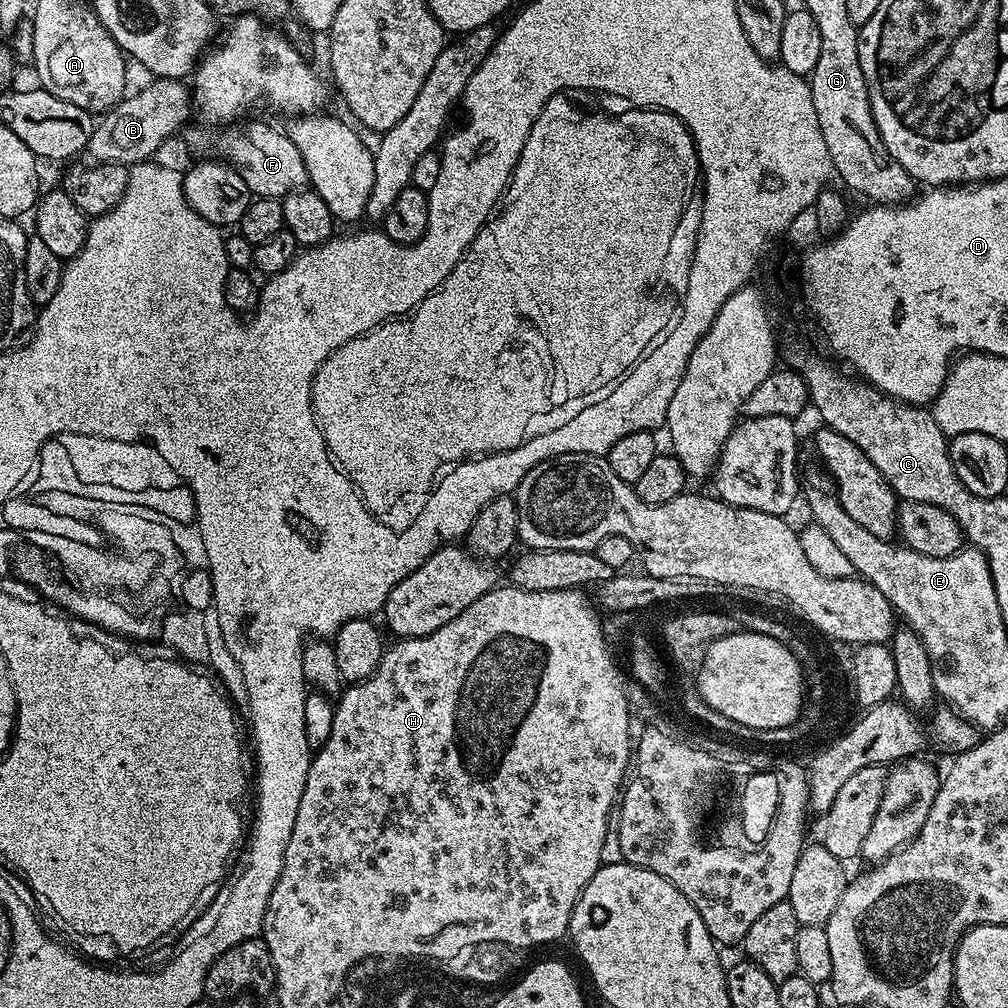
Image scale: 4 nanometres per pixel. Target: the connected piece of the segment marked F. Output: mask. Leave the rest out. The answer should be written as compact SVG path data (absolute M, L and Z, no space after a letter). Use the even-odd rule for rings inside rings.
M260 120L250 121L248 128L222 129L216 140L216 152L221 161L239 171L253 197L283 198L308 184L306 162L302 162L302 154L298 154L298 146L294 146L287 131L279 132Z

